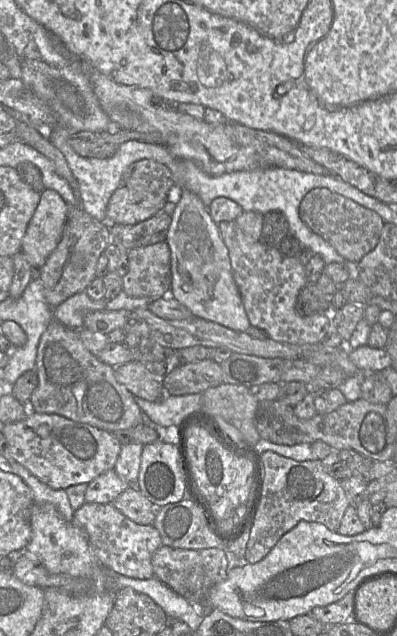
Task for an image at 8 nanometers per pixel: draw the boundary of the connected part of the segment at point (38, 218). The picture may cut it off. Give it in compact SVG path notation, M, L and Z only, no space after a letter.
M52 189L40 193L36 210L22 238L21 252L32 268L41 268L61 240L69 205Z

